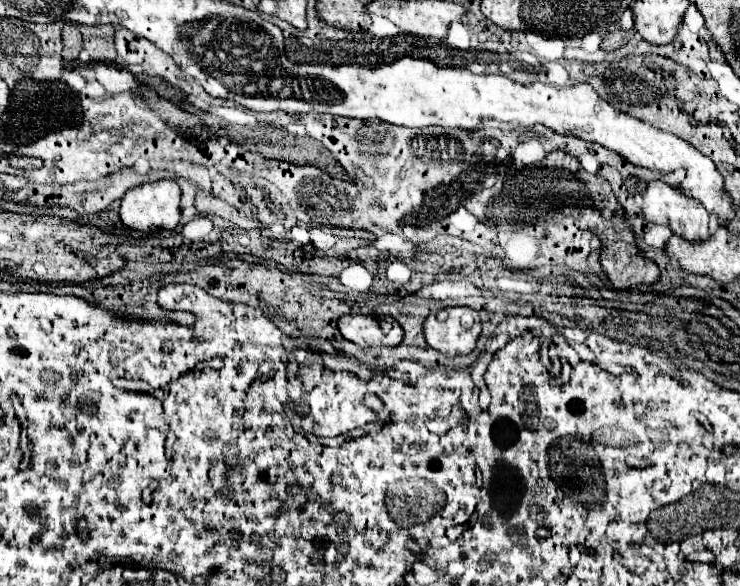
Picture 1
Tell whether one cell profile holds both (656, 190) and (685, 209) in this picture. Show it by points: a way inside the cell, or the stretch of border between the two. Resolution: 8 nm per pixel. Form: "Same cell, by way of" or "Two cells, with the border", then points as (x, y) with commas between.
Same cell, by way of (666, 210)

